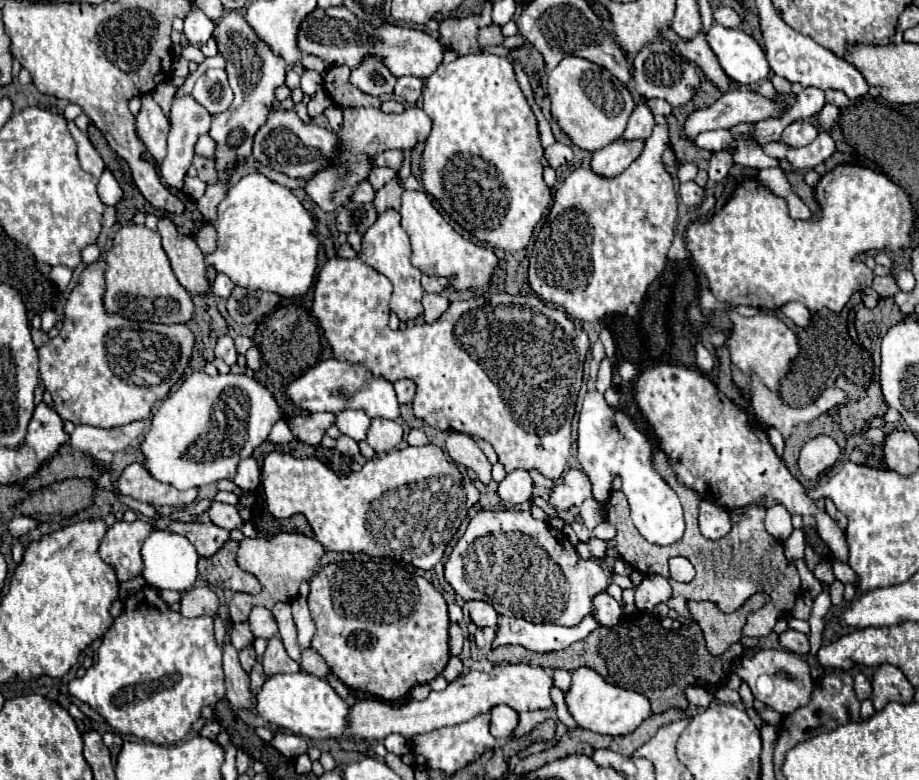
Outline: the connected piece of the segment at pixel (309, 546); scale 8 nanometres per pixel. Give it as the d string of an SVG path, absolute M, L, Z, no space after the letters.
M277 534L269 540L265 538L245 538L239 542L237 548L237 564L241 570L251 572L261 582L261 594L239 594L239 598L233 598L229 604L229 616L231 622L245 622L253 606L265 606L273 608L277 602L289 602L297 596L299 584L303 580L311 580L315 566L319 558L325 554L323 546L315 538L307 538L303 534Z

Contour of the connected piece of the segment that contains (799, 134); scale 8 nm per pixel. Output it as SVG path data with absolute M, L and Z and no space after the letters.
M797 120L797 122L791 122L791 124L783 130L781 140L787 142L789 146L793 146L793 148L799 148L799 146L811 144L811 142L817 138L817 134L819 134L819 130L817 130L811 122L807 122L807 120Z

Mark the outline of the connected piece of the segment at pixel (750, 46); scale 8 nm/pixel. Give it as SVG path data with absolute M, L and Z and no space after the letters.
M713 24L705 34L723 72L737 84L753 88L769 76L769 64L761 46L741 28Z

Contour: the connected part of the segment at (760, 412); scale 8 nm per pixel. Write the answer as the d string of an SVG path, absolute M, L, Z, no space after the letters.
M753 378L753 394L751 394L751 406L757 416L757 424L767 430L775 428L781 432L781 436L787 440L791 438L793 426L799 422L811 422L829 408L833 408L837 402L843 400L843 392L835 388L827 388L819 400L813 402L813 406L803 406L803 408L791 408L781 402L781 398L767 390L757 378Z

